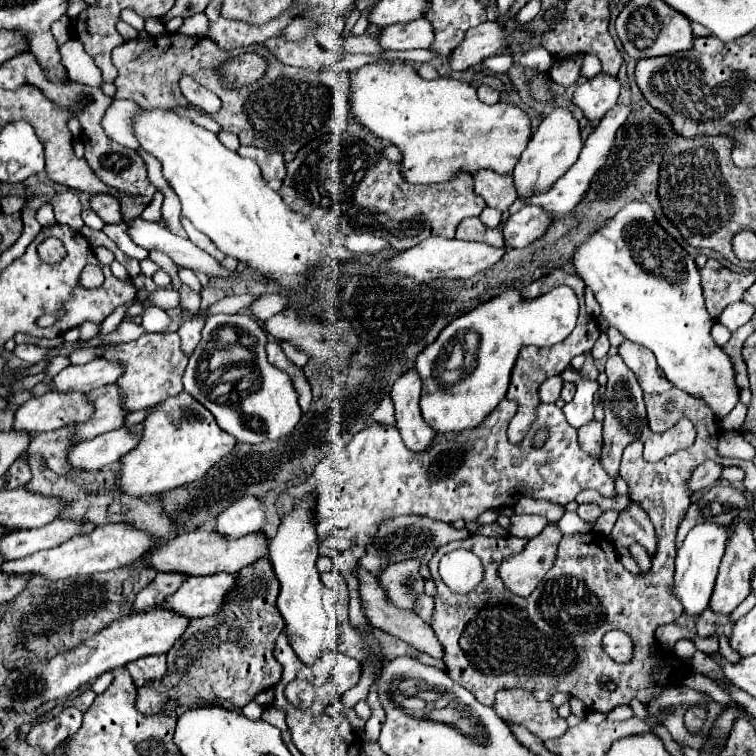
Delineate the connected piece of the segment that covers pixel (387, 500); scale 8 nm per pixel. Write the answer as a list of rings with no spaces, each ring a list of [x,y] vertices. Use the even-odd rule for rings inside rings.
[[[507,398],[497,404],[497,408],[473,430],[463,432],[437,432],[433,444],[425,452],[409,450],[397,426],[387,426],[383,422],[373,422],[353,436],[345,446],[345,452],[337,452],[331,458],[323,458],[307,482],[289,488],[279,502],[279,516],[293,508],[293,502],[309,492],[315,492],[315,520],[319,534],[319,552],[329,556],[335,567],[347,580],[349,589],[349,622],[355,630],[363,634],[369,644],[369,656],[363,660],[367,668],[373,668],[373,684],[367,694],[367,704],[371,708],[371,718],[365,724],[365,734],[369,742],[377,742],[379,730],[385,722],[385,712],[377,696],[377,682],[383,670],[383,654],[379,640],[373,636],[373,626],[369,624],[359,596],[357,568],[367,552],[367,546],[375,540],[377,530],[383,522],[405,516],[429,516],[441,522],[475,522],[483,512],[515,506],[521,496],[535,500],[549,500],[565,506],[575,500],[581,490],[597,490],[601,496],[615,496],[613,480],[605,476],[599,460],[583,452],[577,444],[577,430],[569,426],[565,414],[555,404],[539,404],[537,424],[525,440],[515,446],[509,444],[505,430],[509,420],[515,416],[515,404]],[[539,430],[547,430],[547,440],[543,446],[533,446],[533,438]]]

